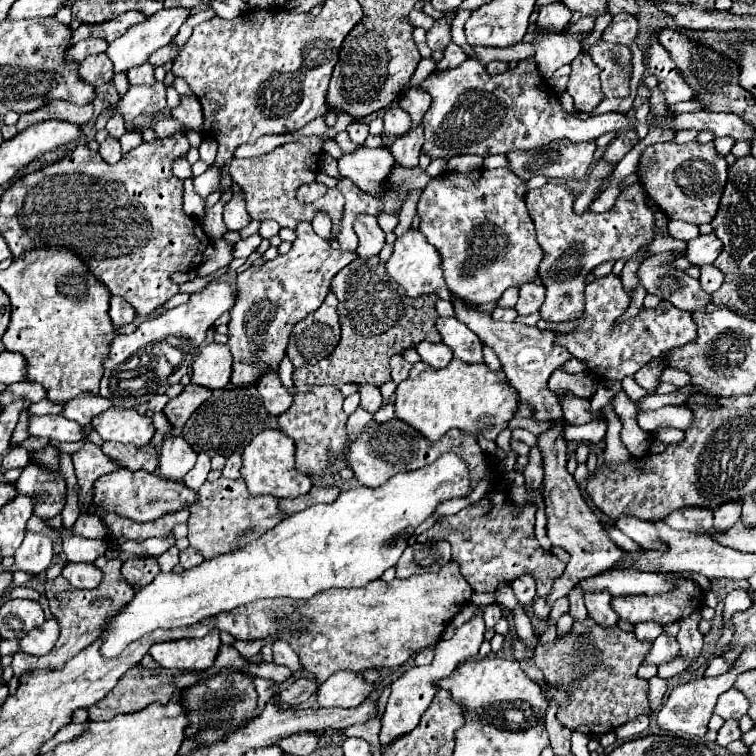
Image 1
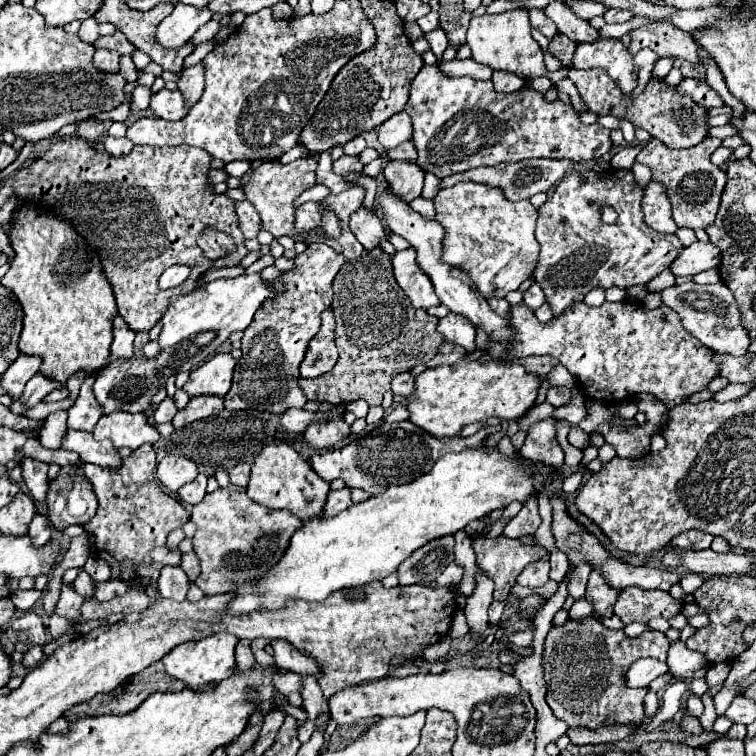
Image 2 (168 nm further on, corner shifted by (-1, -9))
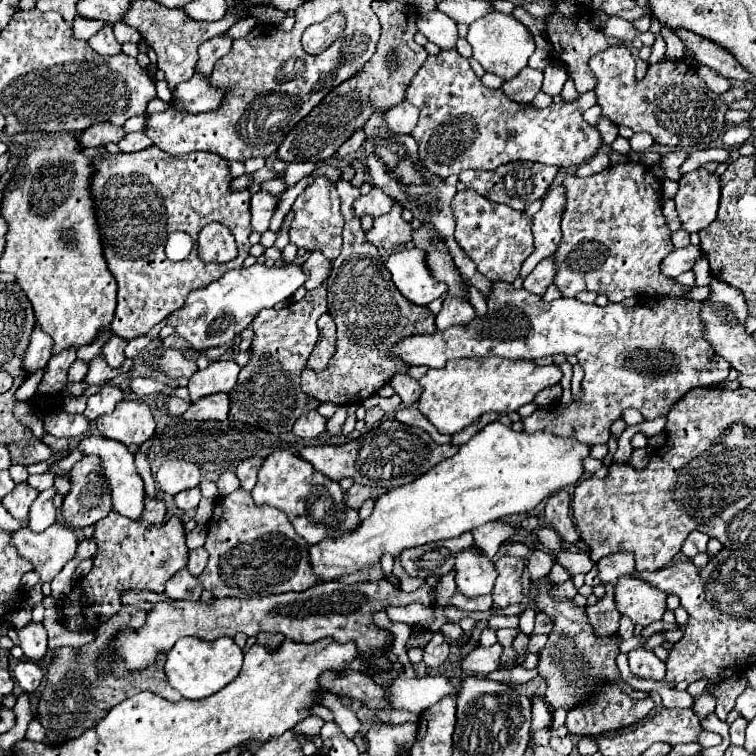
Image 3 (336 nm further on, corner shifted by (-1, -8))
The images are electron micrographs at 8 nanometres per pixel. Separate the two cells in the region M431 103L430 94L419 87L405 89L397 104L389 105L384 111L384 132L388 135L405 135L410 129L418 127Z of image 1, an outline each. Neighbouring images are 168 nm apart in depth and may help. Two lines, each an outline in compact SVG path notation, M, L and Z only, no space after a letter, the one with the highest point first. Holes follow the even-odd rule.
M419 87L405 89L397 104L406 110L411 118L411 128L421 125L422 118L431 107L432 98L428 92L422 91Z
M398 104L389 105L382 117L384 129L388 135L405 135L411 128L411 118Z

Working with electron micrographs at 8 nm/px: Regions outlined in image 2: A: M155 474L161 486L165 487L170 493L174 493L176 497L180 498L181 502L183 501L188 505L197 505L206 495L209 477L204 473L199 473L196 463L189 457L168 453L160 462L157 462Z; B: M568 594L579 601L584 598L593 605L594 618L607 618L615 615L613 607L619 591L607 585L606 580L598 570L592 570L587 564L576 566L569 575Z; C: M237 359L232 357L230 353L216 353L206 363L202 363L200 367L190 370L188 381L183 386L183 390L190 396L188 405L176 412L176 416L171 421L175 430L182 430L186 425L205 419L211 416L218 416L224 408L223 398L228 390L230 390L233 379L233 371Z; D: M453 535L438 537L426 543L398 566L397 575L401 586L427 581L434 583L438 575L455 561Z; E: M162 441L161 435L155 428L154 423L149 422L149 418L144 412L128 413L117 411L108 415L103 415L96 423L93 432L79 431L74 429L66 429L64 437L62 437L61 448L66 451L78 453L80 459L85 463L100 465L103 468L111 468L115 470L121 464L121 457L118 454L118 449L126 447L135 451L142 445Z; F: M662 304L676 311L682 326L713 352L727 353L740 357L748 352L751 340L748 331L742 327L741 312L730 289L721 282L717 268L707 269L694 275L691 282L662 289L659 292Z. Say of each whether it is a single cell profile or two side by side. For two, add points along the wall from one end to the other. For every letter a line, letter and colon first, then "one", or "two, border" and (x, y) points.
A: two, border (199, 474), (186, 482), (174, 493)
B: two, border (592, 570), (585, 584), (584, 595)
C: two, border (191, 398), (200, 394), (214, 394), (222, 398)
D: one
E: two, border (93, 432), (92, 435), (97, 440), (108, 439), (117, 449)
F: two, border (693, 281), (698, 283), (720, 282)

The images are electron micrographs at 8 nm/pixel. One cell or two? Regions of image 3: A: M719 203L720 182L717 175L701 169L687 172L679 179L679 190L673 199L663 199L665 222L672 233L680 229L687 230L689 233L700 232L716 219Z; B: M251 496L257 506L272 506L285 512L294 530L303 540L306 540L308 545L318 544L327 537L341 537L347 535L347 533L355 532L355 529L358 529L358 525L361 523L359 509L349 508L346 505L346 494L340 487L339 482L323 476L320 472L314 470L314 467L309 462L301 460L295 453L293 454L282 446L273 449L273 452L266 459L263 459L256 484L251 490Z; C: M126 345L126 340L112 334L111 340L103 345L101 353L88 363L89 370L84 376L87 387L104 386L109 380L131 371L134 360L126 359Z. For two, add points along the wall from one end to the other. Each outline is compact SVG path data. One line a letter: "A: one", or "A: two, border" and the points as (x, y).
A: two, border (673, 198), (674, 207), (681, 221), (682, 228)
B: one
C: two, border (101, 352), (105, 361), (111, 367), (118, 367), (125, 357)

